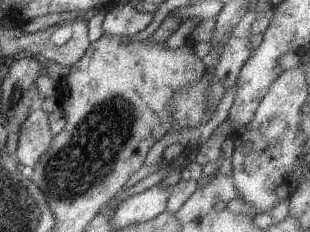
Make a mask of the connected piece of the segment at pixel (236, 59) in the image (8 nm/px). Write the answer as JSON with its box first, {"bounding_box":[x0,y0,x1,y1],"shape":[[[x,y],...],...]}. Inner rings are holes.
{"bounding_box":[213,36,252,91],"shape":[[[231,36],[222,47],[219,62],[215,65],[213,74],[216,80],[222,82],[228,91],[239,78],[241,68],[248,62],[252,54],[250,38],[235,38]]]}

